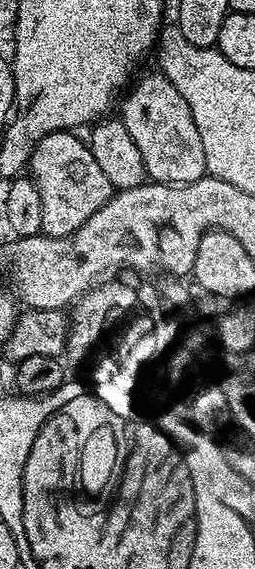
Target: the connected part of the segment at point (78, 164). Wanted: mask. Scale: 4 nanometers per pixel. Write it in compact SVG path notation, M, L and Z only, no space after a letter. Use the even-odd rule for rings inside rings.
M70 130L42 136L26 163L27 173L38 188L38 197L42 200L40 233L46 236L70 236L82 228L82 224L86 224L86 220L90 220L90 216L102 208L102 204L112 199L114 193L110 180L106 180L102 168L98 168L98 160L94 160L87 141L76 136Z

